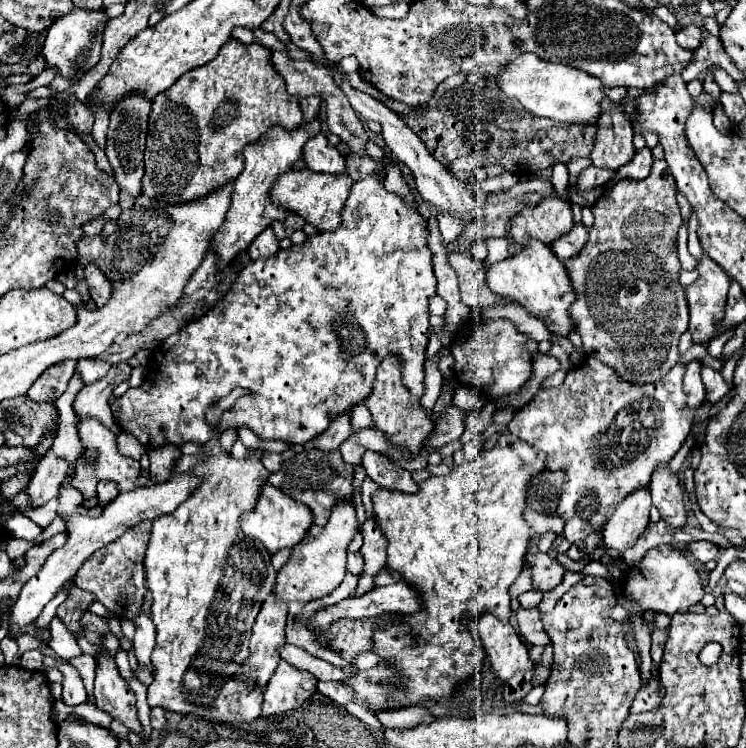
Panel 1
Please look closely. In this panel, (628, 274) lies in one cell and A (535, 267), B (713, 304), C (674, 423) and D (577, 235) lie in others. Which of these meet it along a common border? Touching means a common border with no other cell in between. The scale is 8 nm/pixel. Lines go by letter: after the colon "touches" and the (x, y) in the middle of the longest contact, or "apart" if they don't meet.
A: touches (572, 291)
B: touches (687, 307)
C: touches (626, 380)
D: touches (581, 249)

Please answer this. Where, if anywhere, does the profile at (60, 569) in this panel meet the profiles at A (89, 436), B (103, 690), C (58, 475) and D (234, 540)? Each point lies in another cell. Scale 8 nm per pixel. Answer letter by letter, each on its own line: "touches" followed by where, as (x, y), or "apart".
A: touches (76, 489)
B: apart
C: touches (60, 487)
D: touches (184, 500)

